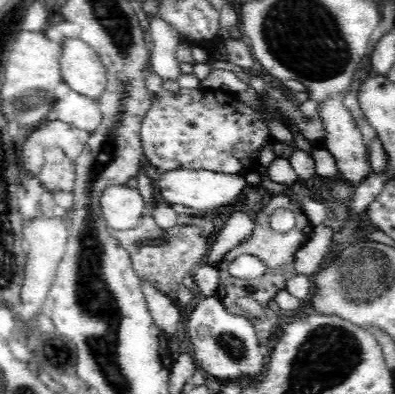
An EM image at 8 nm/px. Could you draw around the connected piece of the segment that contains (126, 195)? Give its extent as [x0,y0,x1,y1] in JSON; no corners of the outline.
[100,184,148,230]

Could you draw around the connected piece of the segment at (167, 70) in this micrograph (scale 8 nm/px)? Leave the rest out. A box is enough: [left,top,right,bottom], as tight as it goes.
[149,14,183,80]

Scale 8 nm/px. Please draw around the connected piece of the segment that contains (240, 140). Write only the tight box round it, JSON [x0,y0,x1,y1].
[141,87,275,175]

